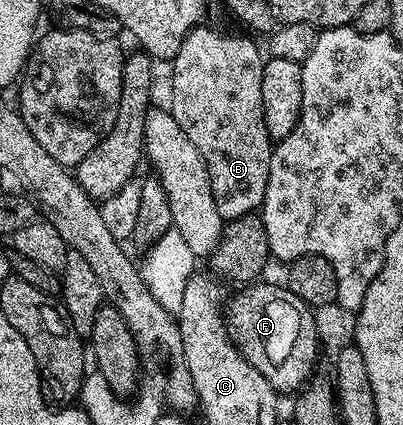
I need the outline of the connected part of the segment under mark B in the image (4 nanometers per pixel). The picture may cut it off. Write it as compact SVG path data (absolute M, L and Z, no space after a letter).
M199 25L191 29L172 61L174 76L170 79L168 110L176 125L184 129L188 141L200 149L208 169L216 209L220 209L223 221L229 221L255 214L261 208L268 189L272 140L264 125L262 112L264 55L258 52L249 34L233 35L230 31L217 31L214 27L206 26Z

